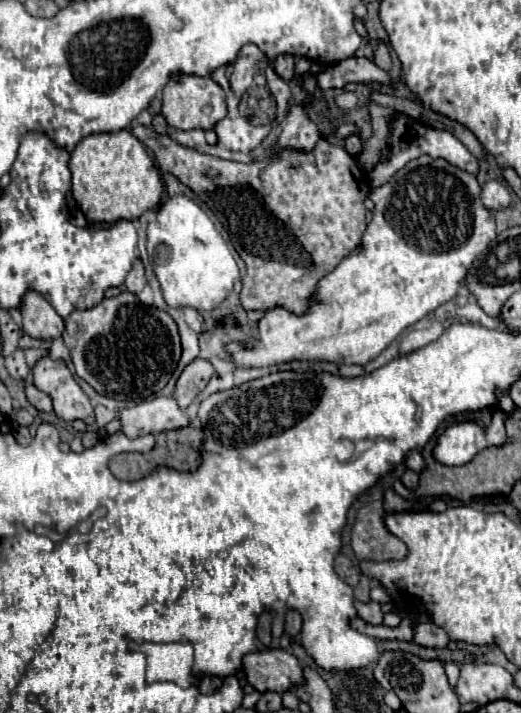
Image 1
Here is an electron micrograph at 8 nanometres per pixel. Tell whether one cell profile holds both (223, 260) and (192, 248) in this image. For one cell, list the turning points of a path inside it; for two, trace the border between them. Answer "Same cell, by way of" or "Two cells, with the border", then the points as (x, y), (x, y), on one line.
Same cell, by way of (207, 255)

